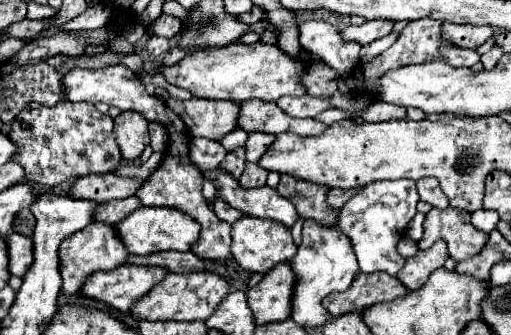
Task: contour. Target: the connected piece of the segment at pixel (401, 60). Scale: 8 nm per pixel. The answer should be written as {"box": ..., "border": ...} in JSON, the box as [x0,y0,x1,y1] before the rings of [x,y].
{"box":[355,19,479,97],"border":[[[437,19],[411,21],[405,27],[405,33],[401,33],[401,37],[387,51],[383,51],[381,55],[377,55],[377,57],[373,57],[371,61],[365,63],[365,77],[363,77],[361,69],[355,69],[355,85],[357,85],[357,89],[361,93],[369,93],[369,87],[371,87],[371,97],[373,97],[375,93],[379,93],[377,91],[379,81],[389,69],[399,69],[399,67],[407,67],[407,65],[415,65],[415,63],[443,61],[443,63],[449,63],[453,67],[471,67],[471,65],[475,65],[479,61],[479,53],[475,49],[457,47],[451,41],[443,39],[441,27],[443,27],[443,21],[437,21]]]}

